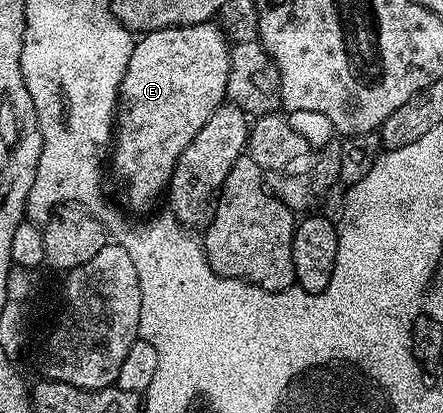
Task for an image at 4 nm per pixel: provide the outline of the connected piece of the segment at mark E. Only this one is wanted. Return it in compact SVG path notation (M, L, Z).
M219 23L179 24L177 28L159 28L145 32L136 40L120 83L116 102L114 139L110 149L110 172L124 187L124 200L136 212L144 212L165 195L172 180L174 166L182 158L182 150L194 142L194 134L206 126L214 110L225 103L230 78L230 41Z

